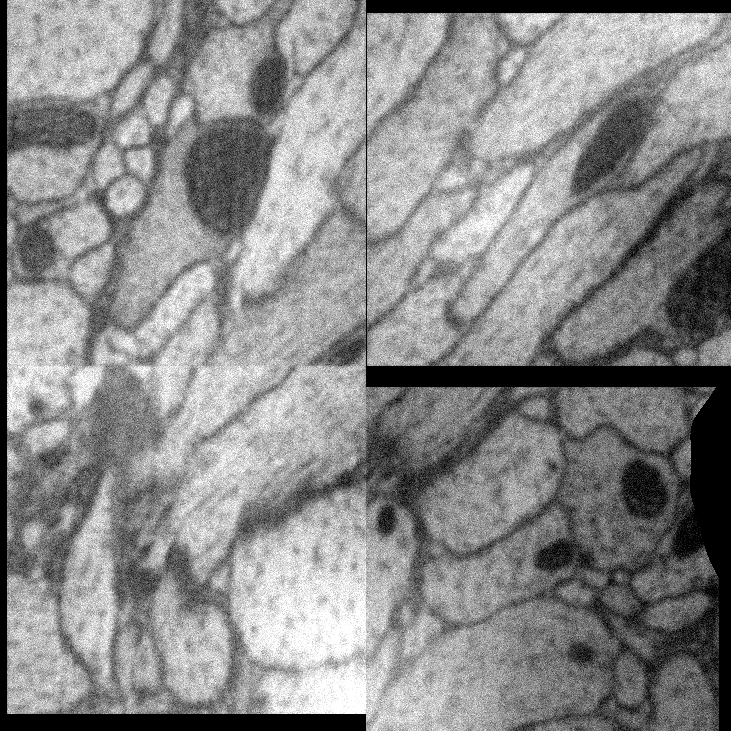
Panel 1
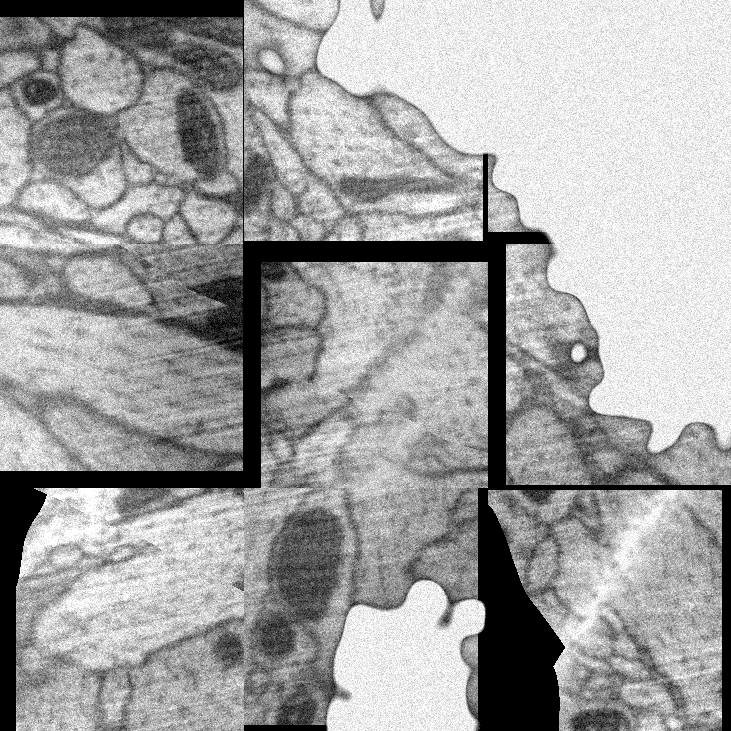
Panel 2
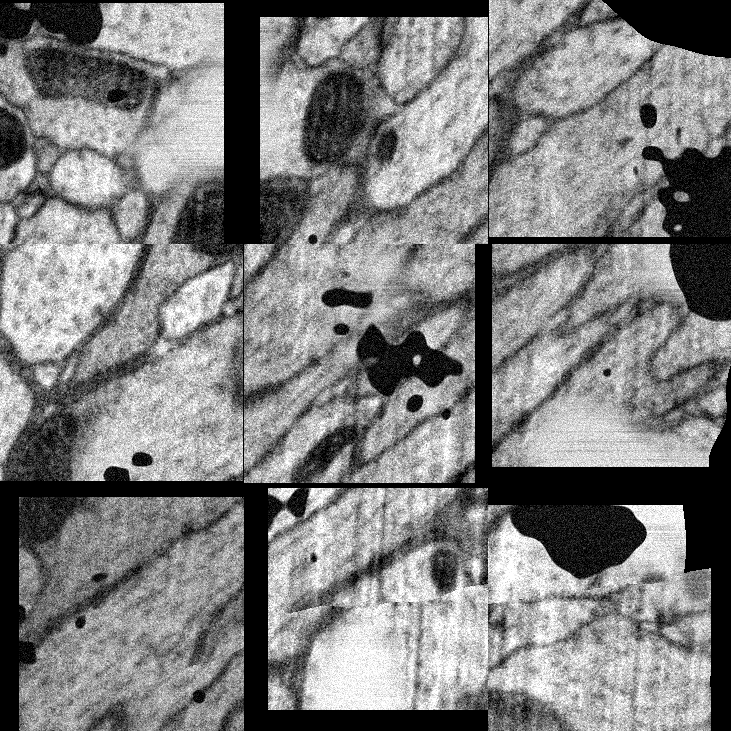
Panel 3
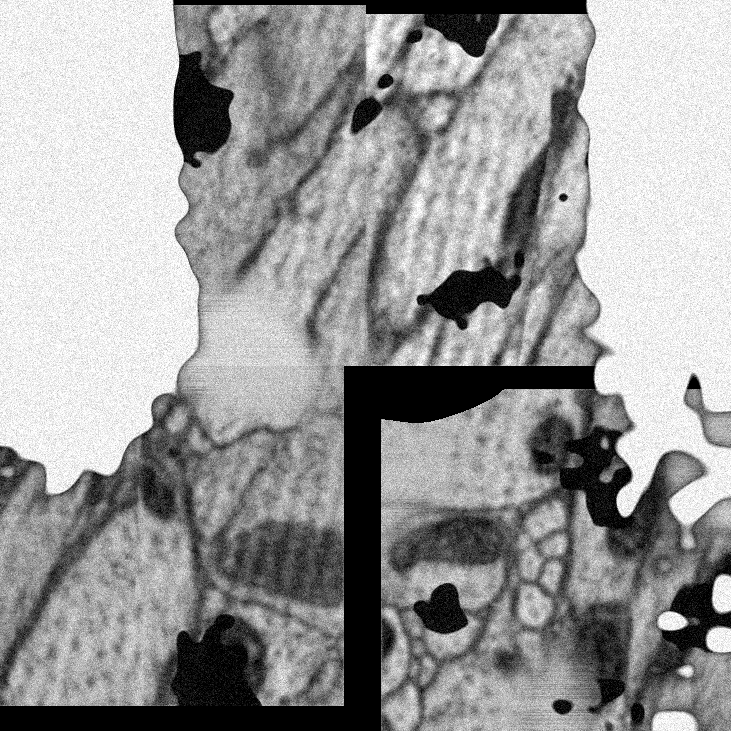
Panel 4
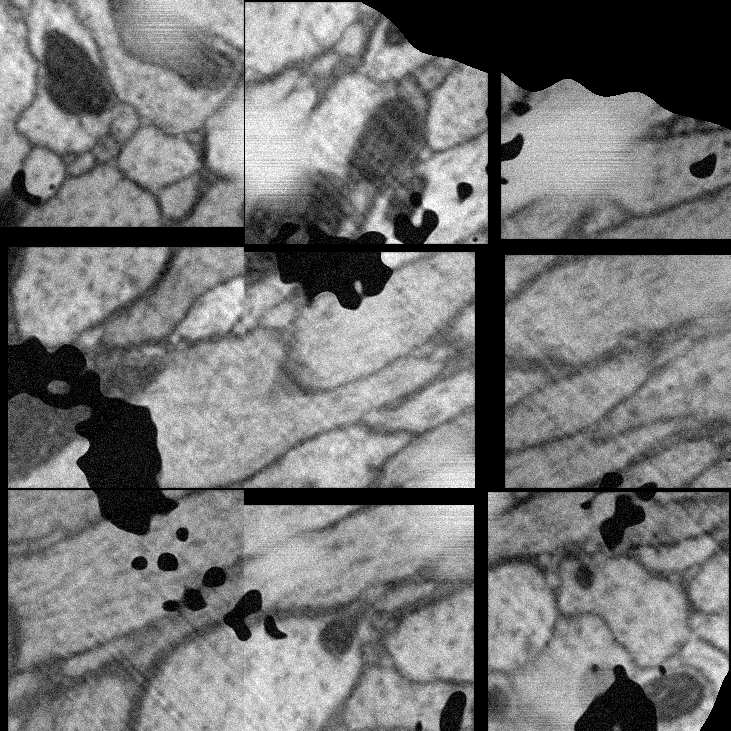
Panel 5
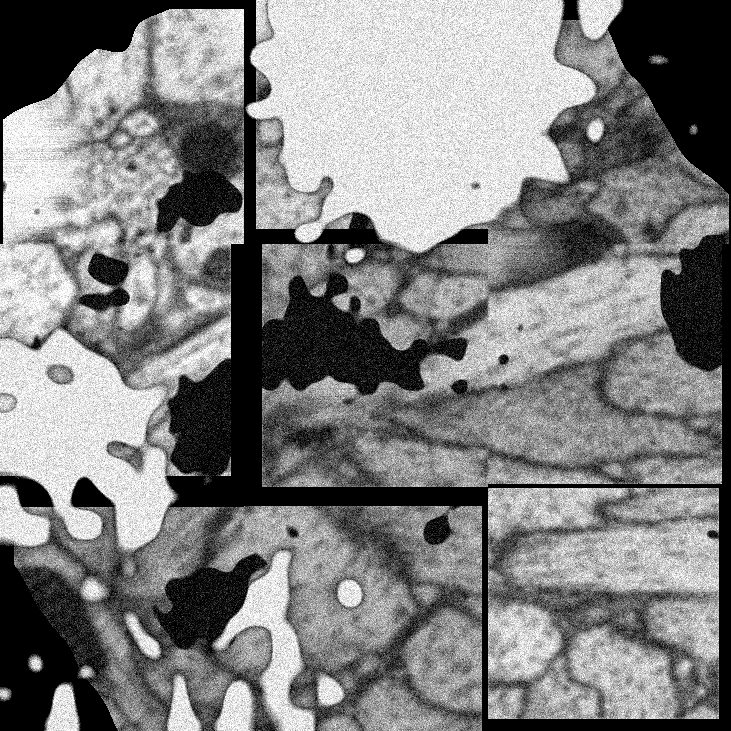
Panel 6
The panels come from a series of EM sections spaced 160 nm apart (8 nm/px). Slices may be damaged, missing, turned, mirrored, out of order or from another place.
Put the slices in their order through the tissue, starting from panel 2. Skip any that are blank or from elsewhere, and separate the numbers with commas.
2, 6, 1, 5, 3, 4

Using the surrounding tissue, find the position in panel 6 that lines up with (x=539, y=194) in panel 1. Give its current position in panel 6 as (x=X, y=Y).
(x=708, y=493)

